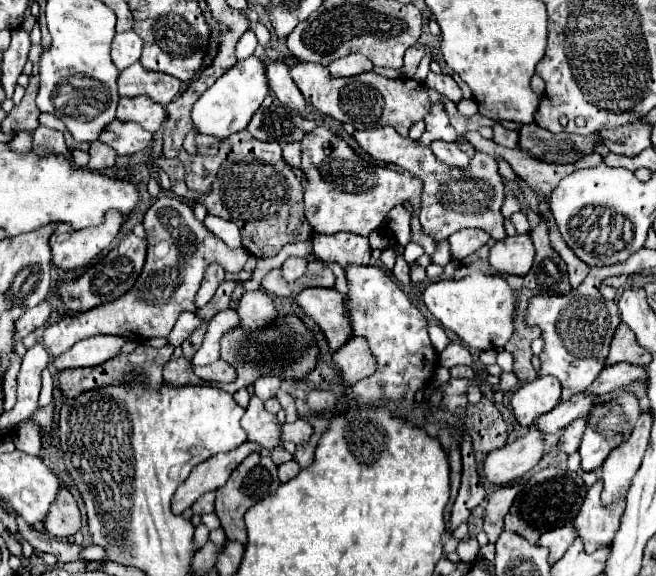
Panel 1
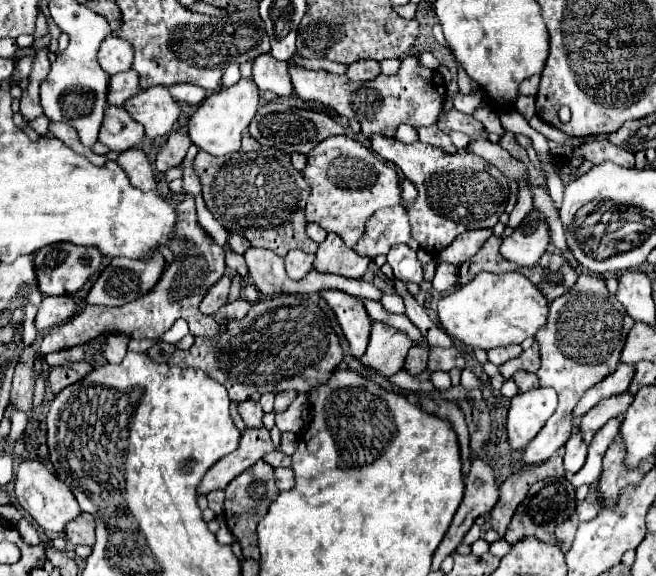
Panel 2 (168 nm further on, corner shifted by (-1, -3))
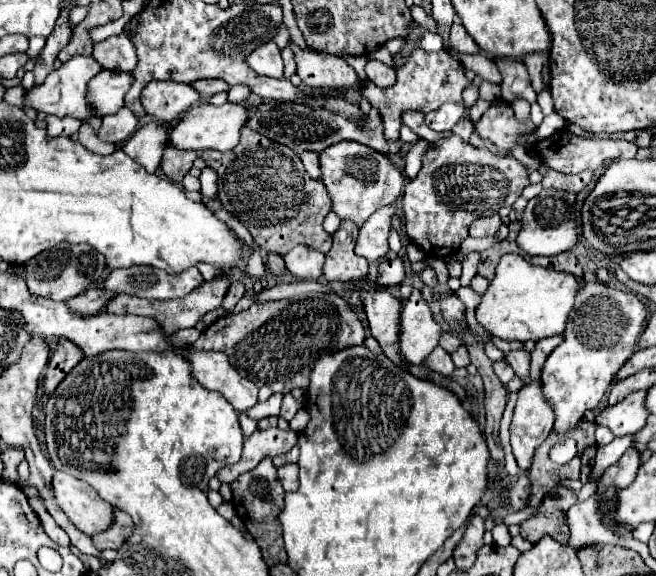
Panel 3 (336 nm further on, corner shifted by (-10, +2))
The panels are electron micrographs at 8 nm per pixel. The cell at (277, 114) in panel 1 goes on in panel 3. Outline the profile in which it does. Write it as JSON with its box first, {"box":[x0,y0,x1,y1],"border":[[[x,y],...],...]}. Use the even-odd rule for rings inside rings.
{"box":[246,102,390,156],"border":[[[268,102],[264,106],[258,106],[250,118],[246,120],[246,126],[264,134],[270,140],[276,140],[288,148],[292,148],[294,152],[302,154],[304,150],[312,150],[312,152],[322,152],[324,148],[338,144],[342,140],[352,140],[352,142],[360,142],[364,146],[370,146],[376,152],[382,152],[384,156],[390,154],[388,148],[388,140],[384,138],[384,126],[382,126],[382,116],[376,108],[370,110],[370,118],[362,124],[358,122],[348,122],[342,116],[334,114],[334,112],[326,112],[326,110],[312,110],[306,108],[302,104],[286,104],[286,102]]]}

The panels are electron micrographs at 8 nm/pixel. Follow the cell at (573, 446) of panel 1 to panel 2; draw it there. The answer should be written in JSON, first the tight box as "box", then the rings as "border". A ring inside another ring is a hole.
{"box":[579,391,633,443],"border":[[[625,391],[625,393],[617,395],[617,397],[609,397],[607,401],[597,403],[589,413],[585,413],[581,417],[579,435],[583,437],[583,441],[589,443],[593,439],[593,433],[597,433],[597,429],[601,429],[609,419],[623,417],[623,413],[631,405],[631,401],[633,401],[633,395],[629,395]]]}

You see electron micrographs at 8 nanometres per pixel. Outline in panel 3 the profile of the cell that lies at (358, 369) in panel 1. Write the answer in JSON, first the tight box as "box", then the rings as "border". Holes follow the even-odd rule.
{"box":[400,288,444,364],"border":[[[414,288],[412,298],[404,302],[400,318],[400,352],[410,364],[422,364],[438,346],[444,328],[434,320],[420,290]]]}

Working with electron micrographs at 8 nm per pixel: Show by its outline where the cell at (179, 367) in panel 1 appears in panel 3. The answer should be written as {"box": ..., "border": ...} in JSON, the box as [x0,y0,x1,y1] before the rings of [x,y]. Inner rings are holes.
{"box":[192,294,366,394],"border":[[[310,294],[306,298],[290,298],[290,300],[270,300],[270,302],[254,302],[248,310],[238,314],[226,314],[218,318],[214,324],[210,324],[200,338],[192,344],[196,350],[222,350],[228,354],[230,362],[242,376],[248,380],[254,380],[258,388],[270,386],[272,392],[288,394],[294,388],[308,388],[308,376],[312,364],[324,356],[332,354],[336,350],[342,350],[346,346],[362,344],[366,338],[364,326],[360,318],[354,314],[350,304],[340,298],[338,294]]]}

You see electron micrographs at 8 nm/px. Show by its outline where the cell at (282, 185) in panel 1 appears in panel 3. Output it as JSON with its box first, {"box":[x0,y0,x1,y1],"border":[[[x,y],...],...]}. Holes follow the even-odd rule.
{"box":[202,128,332,254],"border":[[[242,128],[240,144],[234,150],[206,150],[202,158],[218,172],[218,196],[222,206],[240,218],[264,252],[286,254],[298,244],[306,244],[322,254],[332,248],[332,236],[328,242],[328,234],[322,228],[330,212],[330,194],[320,180],[312,180],[306,174],[294,150],[274,144],[250,128]]]}

